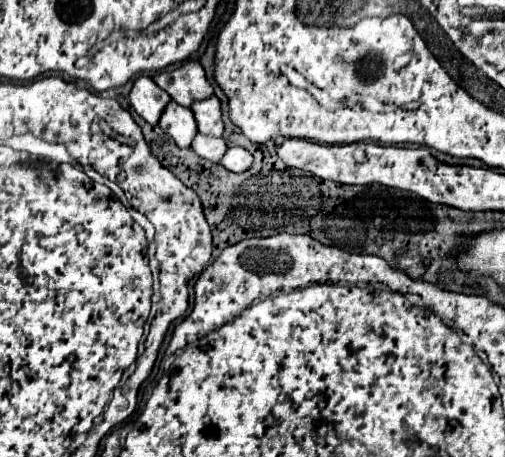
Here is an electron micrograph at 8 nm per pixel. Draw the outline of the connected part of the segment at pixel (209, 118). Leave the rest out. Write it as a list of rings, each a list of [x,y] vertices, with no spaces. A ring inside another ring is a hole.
[[[216,96],[194,102],[190,106],[190,110],[194,112],[196,124],[198,124],[198,132],[208,134],[208,136],[222,136],[224,132],[224,124],[222,124],[222,112],[220,112],[220,100]]]

